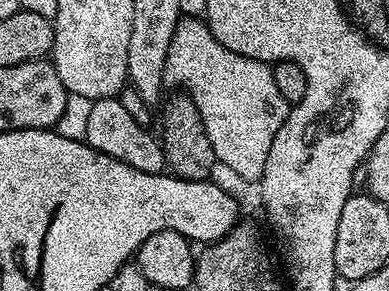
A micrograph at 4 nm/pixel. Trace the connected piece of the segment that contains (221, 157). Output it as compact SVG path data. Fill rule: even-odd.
M182 19L168 47L162 80L167 86L184 91L196 111L200 111L217 164L227 165L242 181L261 182L272 139L276 139L276 131L280 131L291 111L276 87L276 79L272 79L271 66L228 51L212 35L205 20Z

